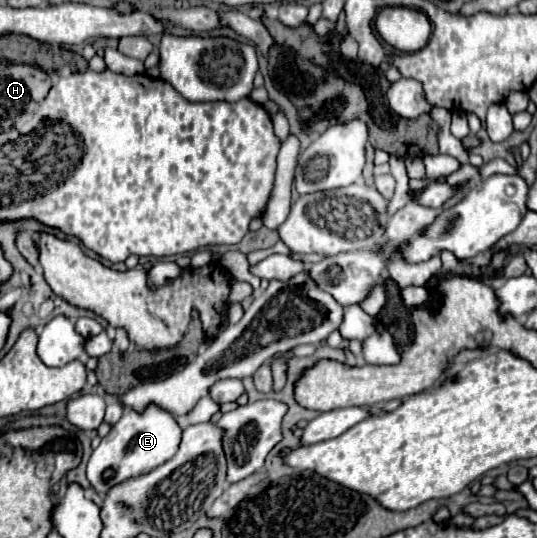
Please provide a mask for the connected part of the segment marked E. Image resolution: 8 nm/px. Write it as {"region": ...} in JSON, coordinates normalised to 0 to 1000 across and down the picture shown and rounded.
{"region":[[[277,751],[266,766],[233,758],[225,781],[207,792],[207,803],[173,836],[162,862],[162,892],[177,914],[196,922],[210,900],[225,900],[225,892],[240,892],[240,885],[266,885],[270,877],[307,862],[307,855],[318,855],[337,825],[337,803],[341,796],[330,777],[289,751]]]}

